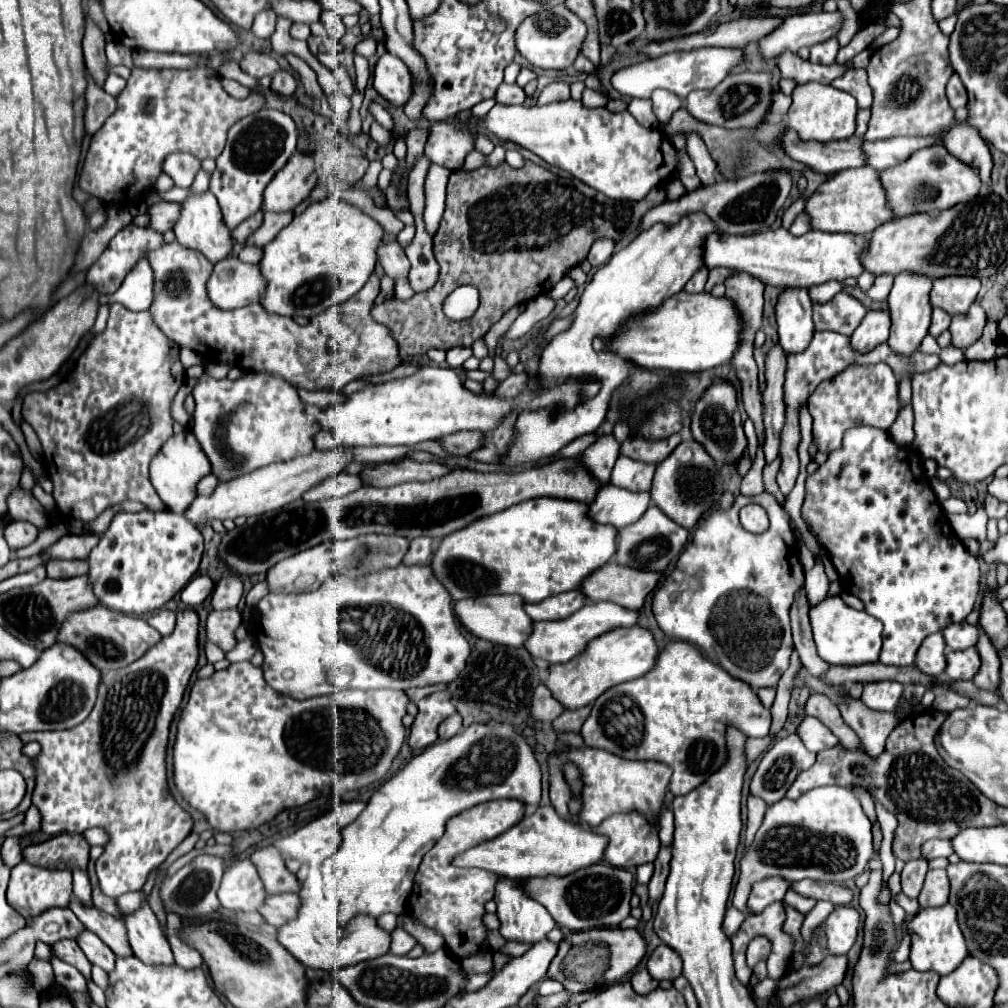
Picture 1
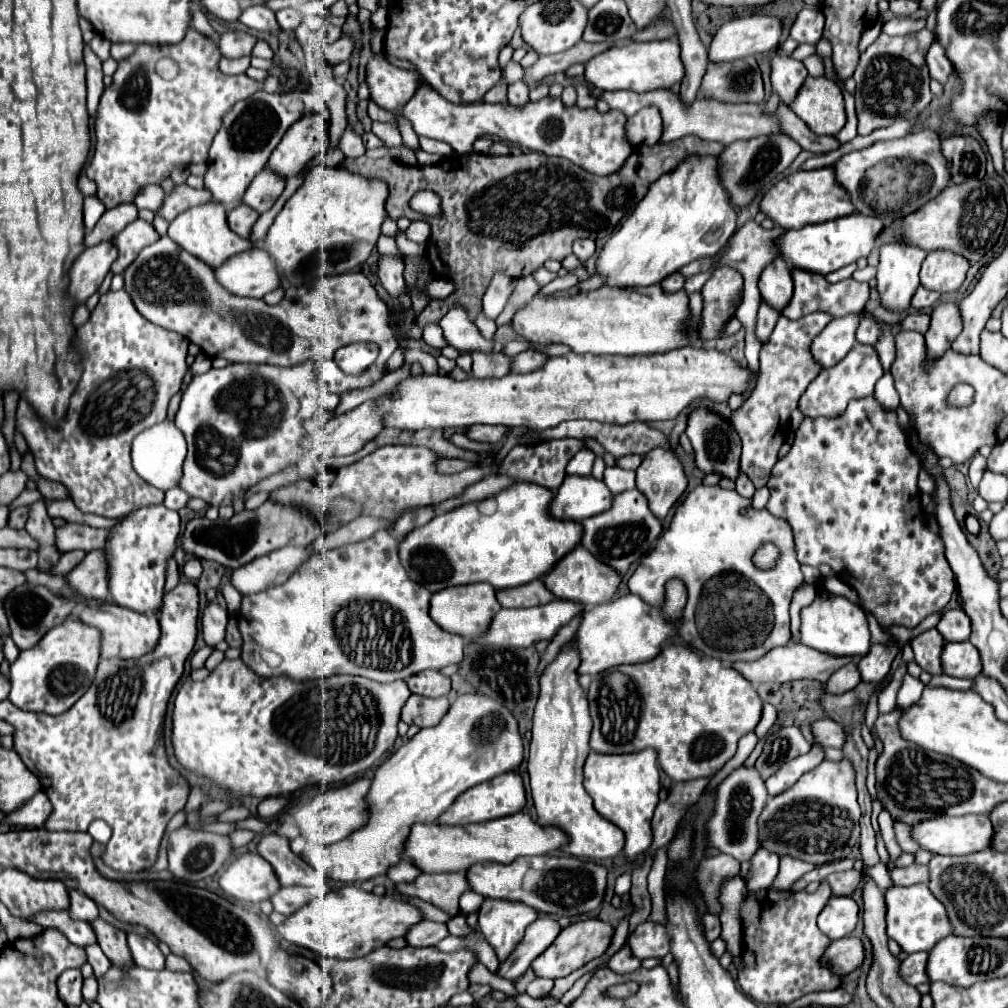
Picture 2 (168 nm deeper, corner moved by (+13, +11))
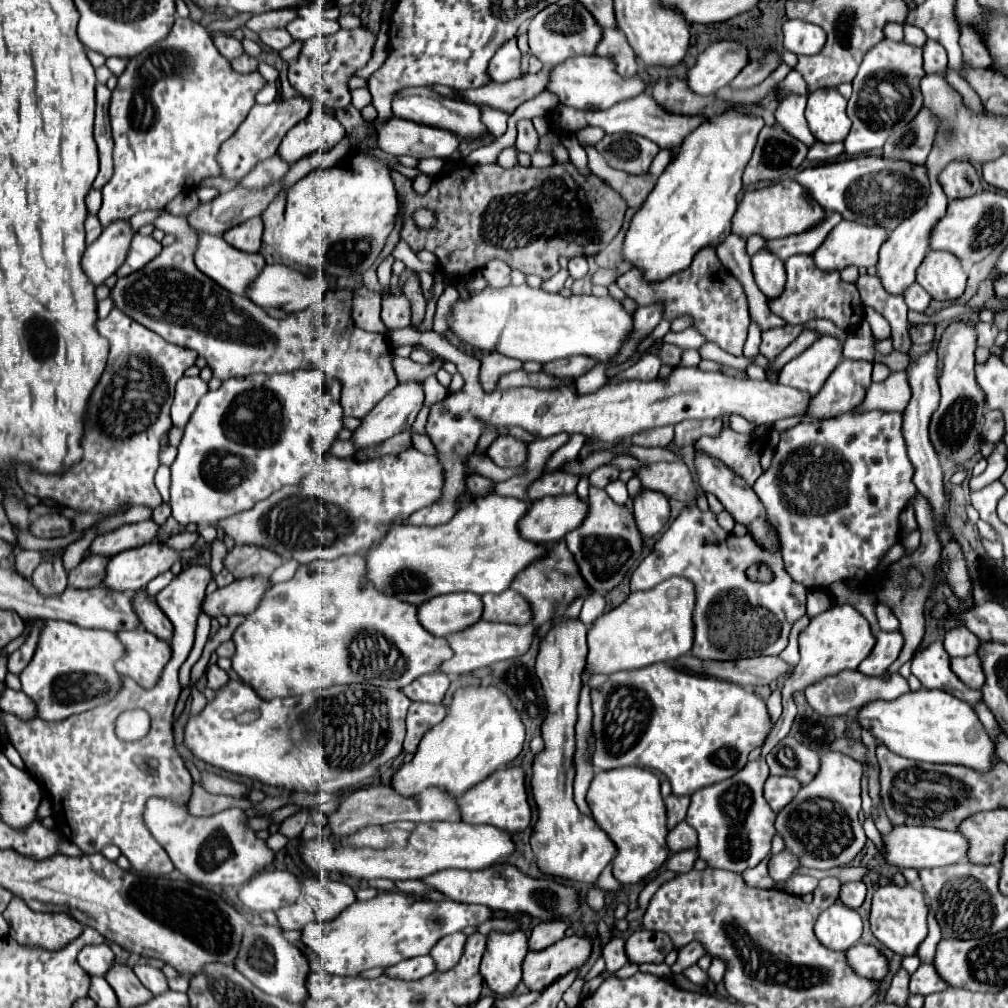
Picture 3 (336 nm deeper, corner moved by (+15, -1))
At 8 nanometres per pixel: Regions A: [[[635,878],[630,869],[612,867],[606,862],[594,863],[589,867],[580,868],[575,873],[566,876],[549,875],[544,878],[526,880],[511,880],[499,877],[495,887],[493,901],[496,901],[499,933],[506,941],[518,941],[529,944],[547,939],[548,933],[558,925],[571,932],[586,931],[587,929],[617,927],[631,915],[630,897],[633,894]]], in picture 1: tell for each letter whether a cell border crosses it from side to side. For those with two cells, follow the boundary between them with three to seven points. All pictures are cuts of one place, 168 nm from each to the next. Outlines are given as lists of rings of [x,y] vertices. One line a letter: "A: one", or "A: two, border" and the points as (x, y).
A: two, border (516, 880), (531, 898), (539, 902), (547, 910), (557, 924)

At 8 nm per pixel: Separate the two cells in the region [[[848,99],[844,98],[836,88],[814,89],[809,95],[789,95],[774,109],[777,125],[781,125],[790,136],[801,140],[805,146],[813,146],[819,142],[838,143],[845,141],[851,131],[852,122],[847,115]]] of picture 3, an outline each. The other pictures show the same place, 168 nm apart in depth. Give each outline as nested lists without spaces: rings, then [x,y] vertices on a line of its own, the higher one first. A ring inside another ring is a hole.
[[[836,88],[814,89],[808,95],[805,119],[819,142],[845,141],[852,126],[846,111],[847,104],[848,99]]]
[[[789,95],[774,109],[777,125],[781,125],[790,136],[801,140],[805,146],[811,147],[817,142],[805,119],[808,95]]]

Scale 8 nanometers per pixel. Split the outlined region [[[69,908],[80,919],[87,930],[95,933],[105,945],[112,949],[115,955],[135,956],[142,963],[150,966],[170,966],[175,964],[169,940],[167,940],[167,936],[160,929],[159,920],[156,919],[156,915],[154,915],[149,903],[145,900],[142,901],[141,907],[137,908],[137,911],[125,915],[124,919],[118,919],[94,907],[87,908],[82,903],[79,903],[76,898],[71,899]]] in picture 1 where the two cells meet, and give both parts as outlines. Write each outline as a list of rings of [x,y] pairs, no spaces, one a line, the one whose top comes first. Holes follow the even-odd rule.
[[[76,898],[71,899],[70,910],[75,913],[87,930],[95,933],[105,945],[117,956],[133,956],[131,946],[125,930],[123,919],[118,919],[111,914],[99,911],[96,908],[87,908],[79,903]]]
[[[145,900],[137,911],[125,915],[125,930],[133,956],[150,966],[175,964],[171,945],[160,929],[159,920]]]

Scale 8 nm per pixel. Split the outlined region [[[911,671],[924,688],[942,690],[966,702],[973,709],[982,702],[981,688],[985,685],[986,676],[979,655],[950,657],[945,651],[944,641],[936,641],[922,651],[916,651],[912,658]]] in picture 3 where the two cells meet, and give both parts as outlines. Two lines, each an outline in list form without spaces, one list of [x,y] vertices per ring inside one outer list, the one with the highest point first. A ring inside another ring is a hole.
[[[944,641],[932,642],[912,658],[911,671],[927,689],[942,690],[976,708],[982,702],[981,689],[973,690],[957,678],[951,669],[952,657],[945,651]]]
[[[979,655],[952,657],[951,669],[967,687],[978,690],[985,685],[986,676]]]

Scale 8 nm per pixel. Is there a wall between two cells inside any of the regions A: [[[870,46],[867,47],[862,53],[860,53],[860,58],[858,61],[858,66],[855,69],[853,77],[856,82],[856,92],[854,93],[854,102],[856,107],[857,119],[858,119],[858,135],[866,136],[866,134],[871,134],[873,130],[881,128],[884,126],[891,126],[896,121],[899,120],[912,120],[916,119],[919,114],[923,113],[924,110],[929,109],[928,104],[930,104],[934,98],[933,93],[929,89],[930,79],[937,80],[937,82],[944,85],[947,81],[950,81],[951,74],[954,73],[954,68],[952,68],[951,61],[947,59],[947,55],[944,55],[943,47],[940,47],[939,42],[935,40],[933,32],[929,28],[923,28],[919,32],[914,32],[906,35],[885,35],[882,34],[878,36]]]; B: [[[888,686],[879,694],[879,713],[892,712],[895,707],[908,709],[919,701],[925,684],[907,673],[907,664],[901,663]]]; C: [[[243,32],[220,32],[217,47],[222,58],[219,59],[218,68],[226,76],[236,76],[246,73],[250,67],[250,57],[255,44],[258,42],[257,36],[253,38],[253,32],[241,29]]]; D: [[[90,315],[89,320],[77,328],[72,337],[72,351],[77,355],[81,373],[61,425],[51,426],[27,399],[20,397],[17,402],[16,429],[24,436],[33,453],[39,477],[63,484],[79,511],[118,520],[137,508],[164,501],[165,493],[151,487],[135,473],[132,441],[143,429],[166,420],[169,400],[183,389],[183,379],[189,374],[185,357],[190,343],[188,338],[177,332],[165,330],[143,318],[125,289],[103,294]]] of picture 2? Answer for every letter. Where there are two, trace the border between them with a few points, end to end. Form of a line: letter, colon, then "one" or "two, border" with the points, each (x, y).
A: two, border (935, 41), (927, 48), (925, 54), (925, 62), (930, 78)
B: two, border (906, 672), (897, 690), (897, 705)
C: two, border (250, 56), (242, 55), (237, 58), (222, 57)
D: one

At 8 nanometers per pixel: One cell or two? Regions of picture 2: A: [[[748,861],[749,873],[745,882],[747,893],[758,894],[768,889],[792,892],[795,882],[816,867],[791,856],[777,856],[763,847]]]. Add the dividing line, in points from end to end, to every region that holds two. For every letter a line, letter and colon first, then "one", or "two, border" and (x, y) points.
A: two, border (780, 857), (779, 869), (770, 883), (770, 888)

